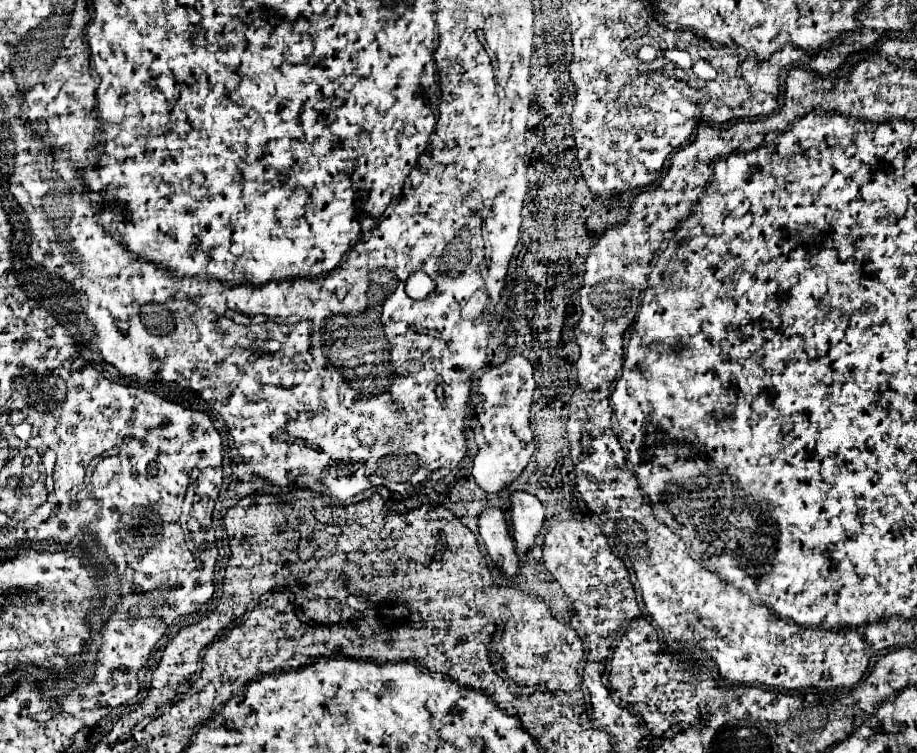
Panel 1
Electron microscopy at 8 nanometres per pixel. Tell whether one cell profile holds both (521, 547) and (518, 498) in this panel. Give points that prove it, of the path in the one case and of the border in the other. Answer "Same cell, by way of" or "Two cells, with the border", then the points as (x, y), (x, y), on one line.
Same cell, by way of (523, 523)

